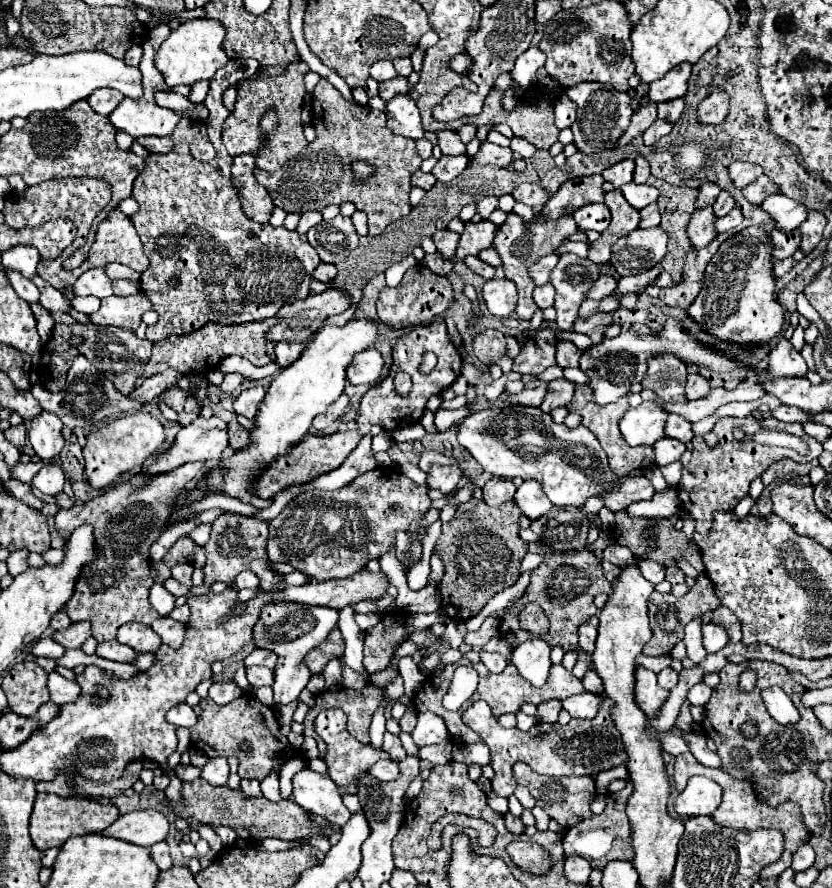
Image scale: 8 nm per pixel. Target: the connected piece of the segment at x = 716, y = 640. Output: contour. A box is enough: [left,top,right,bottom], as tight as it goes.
[701,621,729,653]

